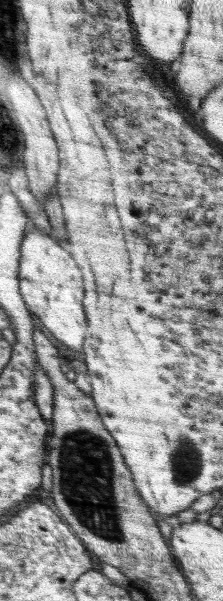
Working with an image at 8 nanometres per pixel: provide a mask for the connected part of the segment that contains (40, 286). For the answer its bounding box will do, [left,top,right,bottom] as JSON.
[19,227,86,351]

